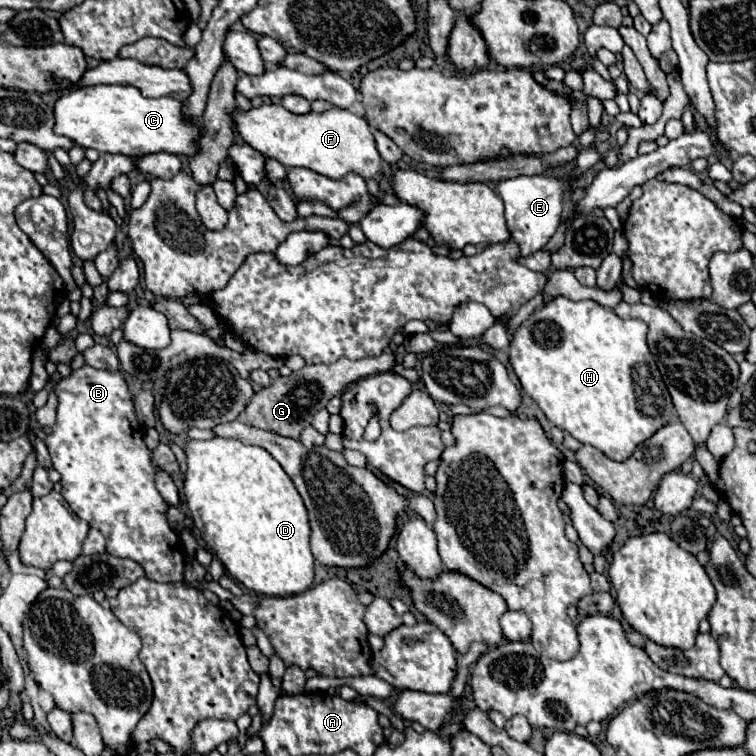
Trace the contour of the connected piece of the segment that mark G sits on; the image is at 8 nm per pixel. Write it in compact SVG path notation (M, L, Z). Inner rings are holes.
M381 354L381 356L373 356L373 358L363 358L363 360L339 358L331 364L303 366L301 370L293 372L291 376L277 378L269 388L255 392L255 396L251 398L251 402L247 404L247 408L239 416L239 420L249 426L277 432L287 438L299 438L299 432L311 424L313 414L317 410L325 408L333 396L341 394L347 388L347 384L357 382L367 376L373 376L373 374L379 374L379 372L389 372L389 370L393 370L393 366L395 366L393 354Z

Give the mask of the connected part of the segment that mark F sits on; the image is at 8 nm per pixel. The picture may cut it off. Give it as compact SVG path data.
M263 104L249 112L233 112L233 122L249 146L263 156L277 158L287 168L309 168L333 180L341 180L351 172L365 180L379 180L383 174L383 160L375 148L375 138L367 120L349 110L331 108L321 114L309 112L299 116L277 104Z

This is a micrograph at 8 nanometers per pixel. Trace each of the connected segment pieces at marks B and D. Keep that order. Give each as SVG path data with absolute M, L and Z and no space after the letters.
M81 366L73 370L67 378L55 386L59 398L57 422L53 432L43 440L53 468L61 474L61 494L71 506L71 510L89 522L89 526L99 528L107 540L107 552L111 556L131 558L143 566L145 576L155 582L183 582L185 572L185 552L181 538L167 524L167 502L155 488L157 468L153 466L151 452L143 442L143 428L137 420L133 398L129 386L121 372L105 372L91 366Z
M211 438L205 442L189 440L185 446L187 472L185 496L193 522L209 550L221 560L225 570L245 588L263 596L293 596L305 592L313 584L313 554L309 550L309 518L307 508L285 474L281 464L263 448L247 446L233 438Z

